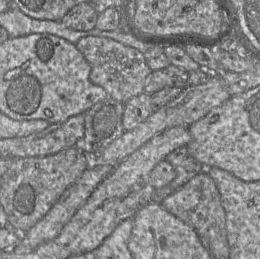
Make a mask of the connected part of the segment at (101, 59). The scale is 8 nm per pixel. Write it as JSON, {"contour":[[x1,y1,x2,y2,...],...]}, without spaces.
{"contour":[[100,36,82,37,76,43,76,47,91,66,91,82,102,87,111,98,125,103,144,92,152,71,146,63,144,54,136,48]]}

